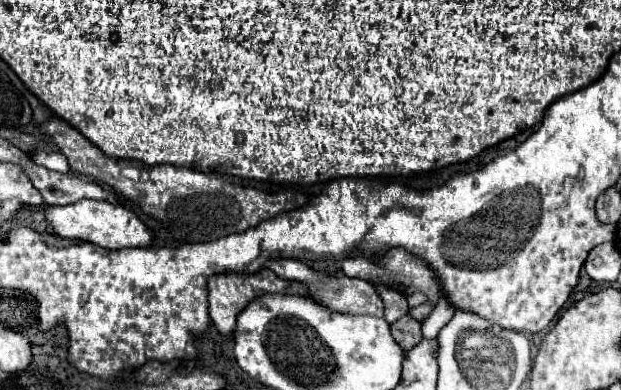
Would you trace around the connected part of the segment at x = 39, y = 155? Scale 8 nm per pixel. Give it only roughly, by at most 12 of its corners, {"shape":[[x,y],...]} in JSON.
{"shape":[[32,152],[32,160],[56,172],[70,172],[60,152]]}

